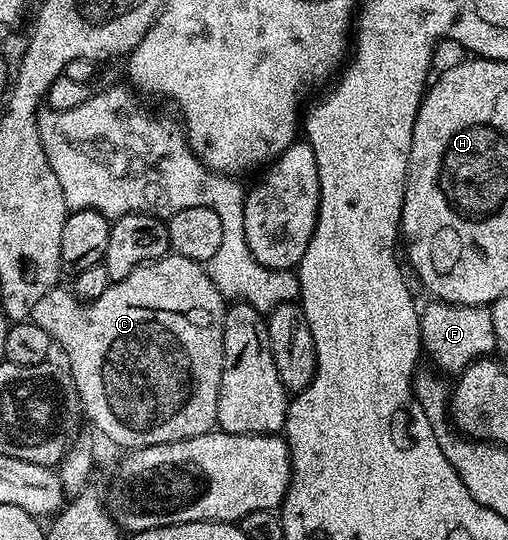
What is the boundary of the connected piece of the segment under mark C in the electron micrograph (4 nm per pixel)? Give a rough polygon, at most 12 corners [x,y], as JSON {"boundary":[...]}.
{"boundary":[[168,254],[29,319],[123,450],[216,427],[225,297]]}

